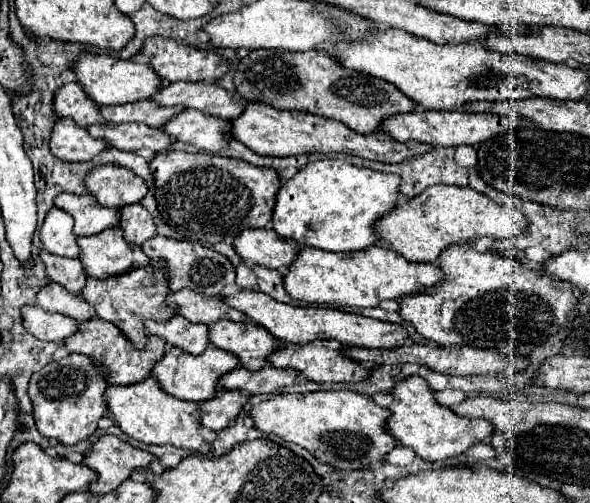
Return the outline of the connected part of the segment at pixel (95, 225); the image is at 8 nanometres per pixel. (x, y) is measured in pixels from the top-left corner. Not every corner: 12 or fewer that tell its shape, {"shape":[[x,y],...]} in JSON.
{"shape":[[61,193],[55,205],[73,215],[75,235],[119,223],[119,209],[91,193]]}

